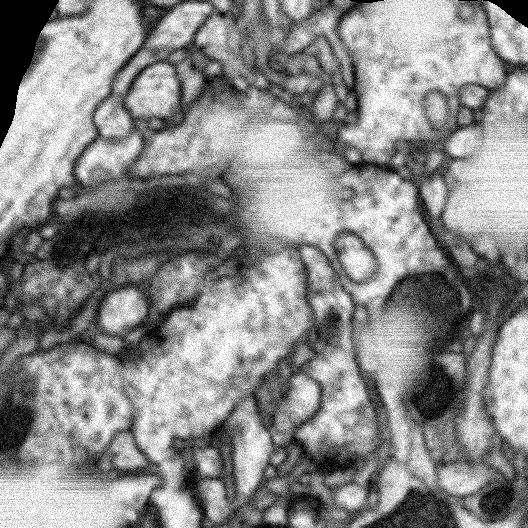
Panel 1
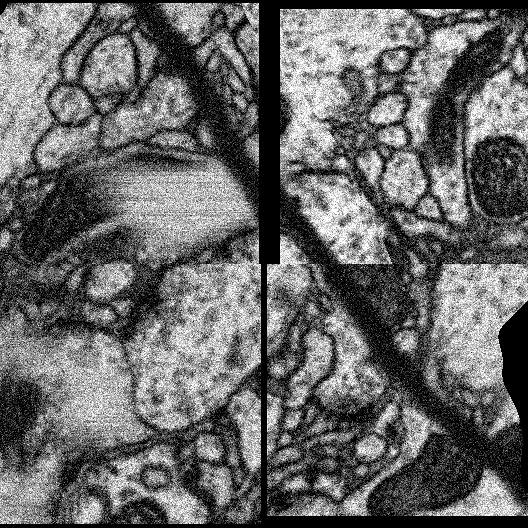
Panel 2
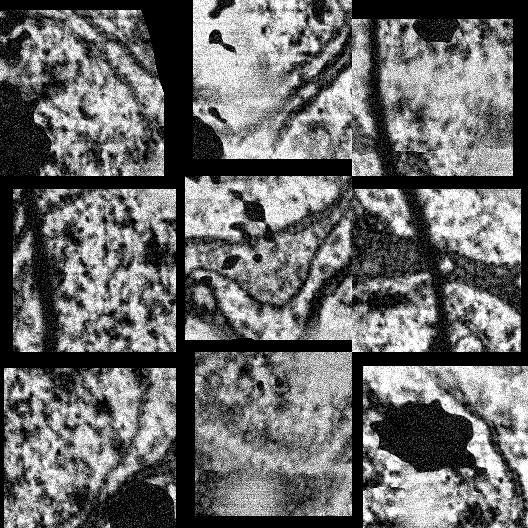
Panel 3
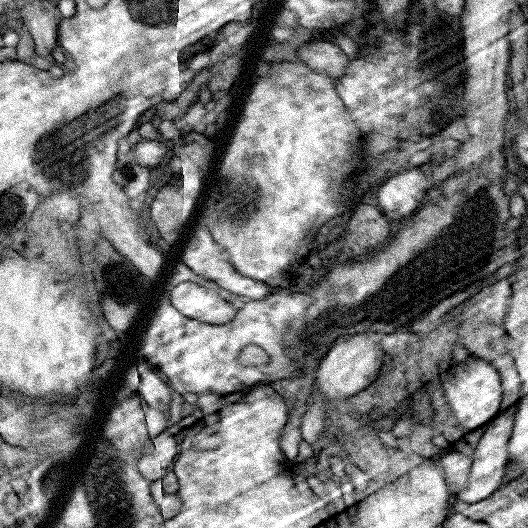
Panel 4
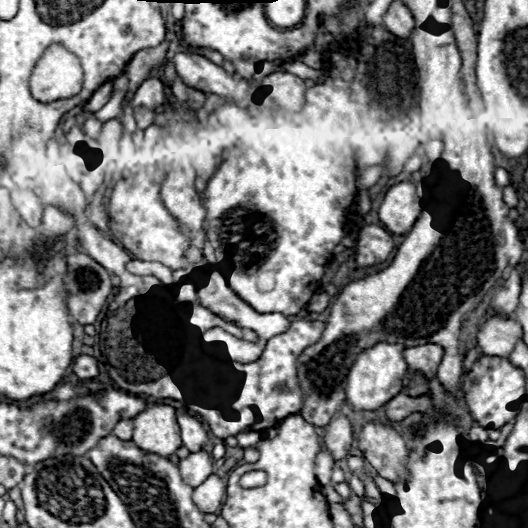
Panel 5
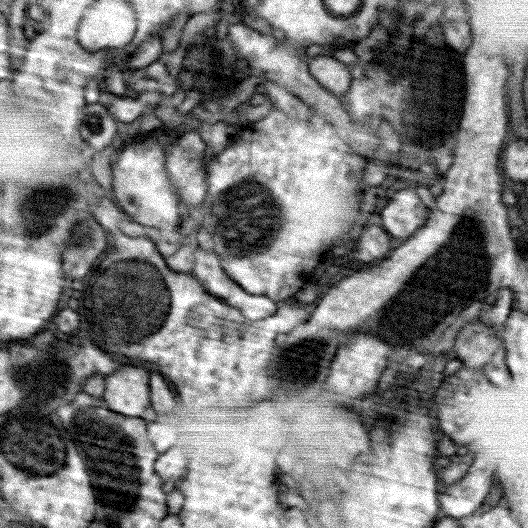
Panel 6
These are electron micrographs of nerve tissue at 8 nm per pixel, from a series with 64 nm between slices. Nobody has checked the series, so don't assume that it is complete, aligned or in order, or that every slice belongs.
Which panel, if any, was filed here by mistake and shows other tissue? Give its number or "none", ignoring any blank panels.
3

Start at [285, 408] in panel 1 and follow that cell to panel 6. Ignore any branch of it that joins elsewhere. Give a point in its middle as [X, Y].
[184, 165]

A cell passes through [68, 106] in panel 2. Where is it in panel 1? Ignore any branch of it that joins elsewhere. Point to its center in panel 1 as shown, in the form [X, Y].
[111, 118]

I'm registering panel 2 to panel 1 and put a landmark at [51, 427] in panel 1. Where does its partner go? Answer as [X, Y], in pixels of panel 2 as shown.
[48, 414]

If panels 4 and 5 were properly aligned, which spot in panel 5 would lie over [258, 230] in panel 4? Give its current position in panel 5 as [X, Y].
[270, 264]

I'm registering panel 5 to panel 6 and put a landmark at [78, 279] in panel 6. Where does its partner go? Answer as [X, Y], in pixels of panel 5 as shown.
[89, 324]

